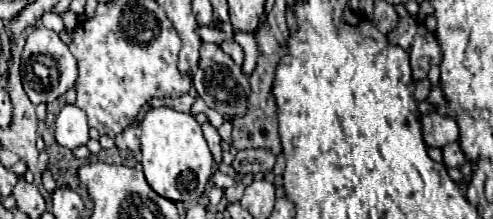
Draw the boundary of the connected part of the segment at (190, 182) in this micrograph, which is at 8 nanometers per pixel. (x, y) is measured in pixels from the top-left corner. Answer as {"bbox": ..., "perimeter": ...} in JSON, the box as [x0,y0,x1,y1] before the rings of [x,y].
{"bbox":[140,107,214,203],"perimeter":[[[156,107],[146,113],[140,125],[142,141],[142,167],[150,187],[172,201],[192,203],[204,193],[204,187],[212,175],[214,159],[208,149],[202,129],[190,113],[178,113],[170,107]]]}

